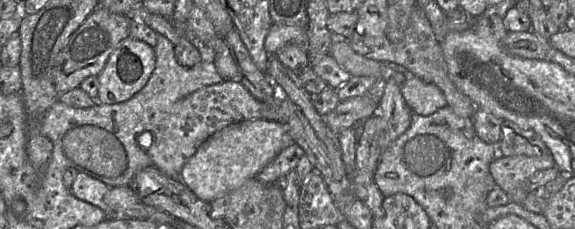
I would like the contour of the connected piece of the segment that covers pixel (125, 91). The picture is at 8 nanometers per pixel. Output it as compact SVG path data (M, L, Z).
M128 37L120 42L98 74L97 103L112 105L122 103L138 93L149 80L155 68L155 52L148 44Z

